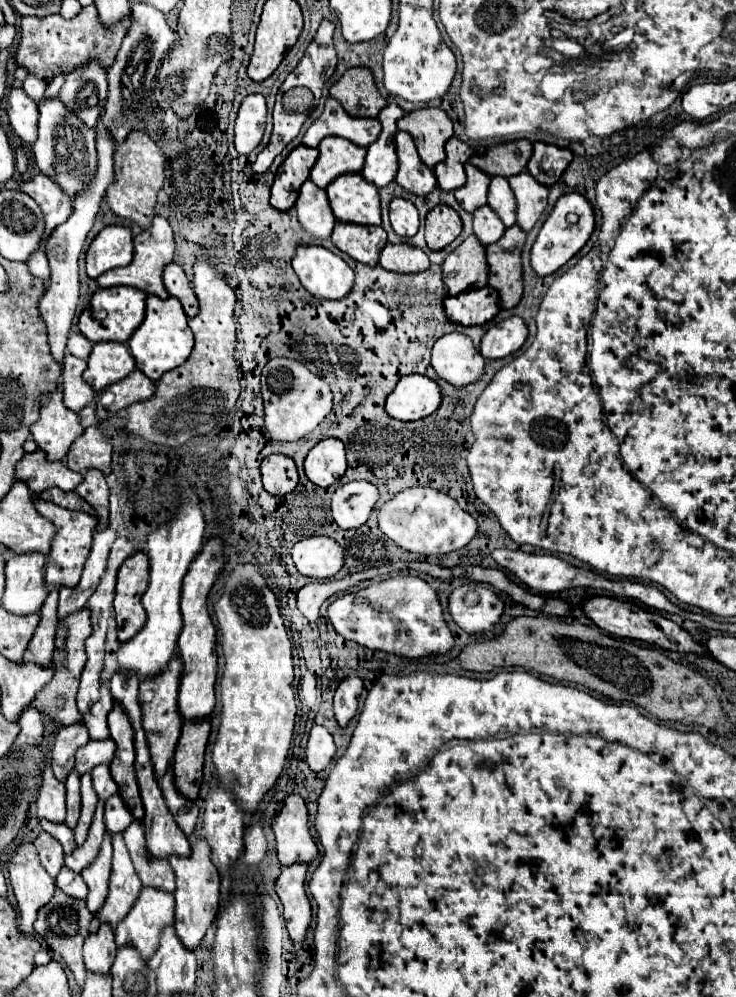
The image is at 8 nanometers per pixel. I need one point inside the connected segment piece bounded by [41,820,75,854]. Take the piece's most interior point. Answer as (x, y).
(62, 832)

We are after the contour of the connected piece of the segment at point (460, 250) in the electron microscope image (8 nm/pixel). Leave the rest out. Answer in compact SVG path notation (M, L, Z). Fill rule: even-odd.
M475 234L463 240L443 262L443 282L451 296L457 296L469 288L483 288L487 284L487 258L485 246ZM451 272L457 272L451 276Z

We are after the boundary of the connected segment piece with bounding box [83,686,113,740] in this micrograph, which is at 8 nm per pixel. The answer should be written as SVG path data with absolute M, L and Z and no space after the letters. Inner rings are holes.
M101 686L101 698L89 708L89 714L83 718L85 726L89 728L91 740L103 740L109 738L109 726L107 726L107 714L113 708L113 696L107 686Z

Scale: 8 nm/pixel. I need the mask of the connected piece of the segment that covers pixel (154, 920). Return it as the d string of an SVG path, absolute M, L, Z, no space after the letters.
M143 886L141 894L135 900L135 904L131 906L127 916L115 928L117 946L131 944L131 946L135 946L139 950L139 954L143 954L143 958L151 958L151 952L155 952L157 946L159 946L159 934L161 934L163 926L171 926L173 920L175 920L173 910L175 910L173 894L151 888L151 886Z

